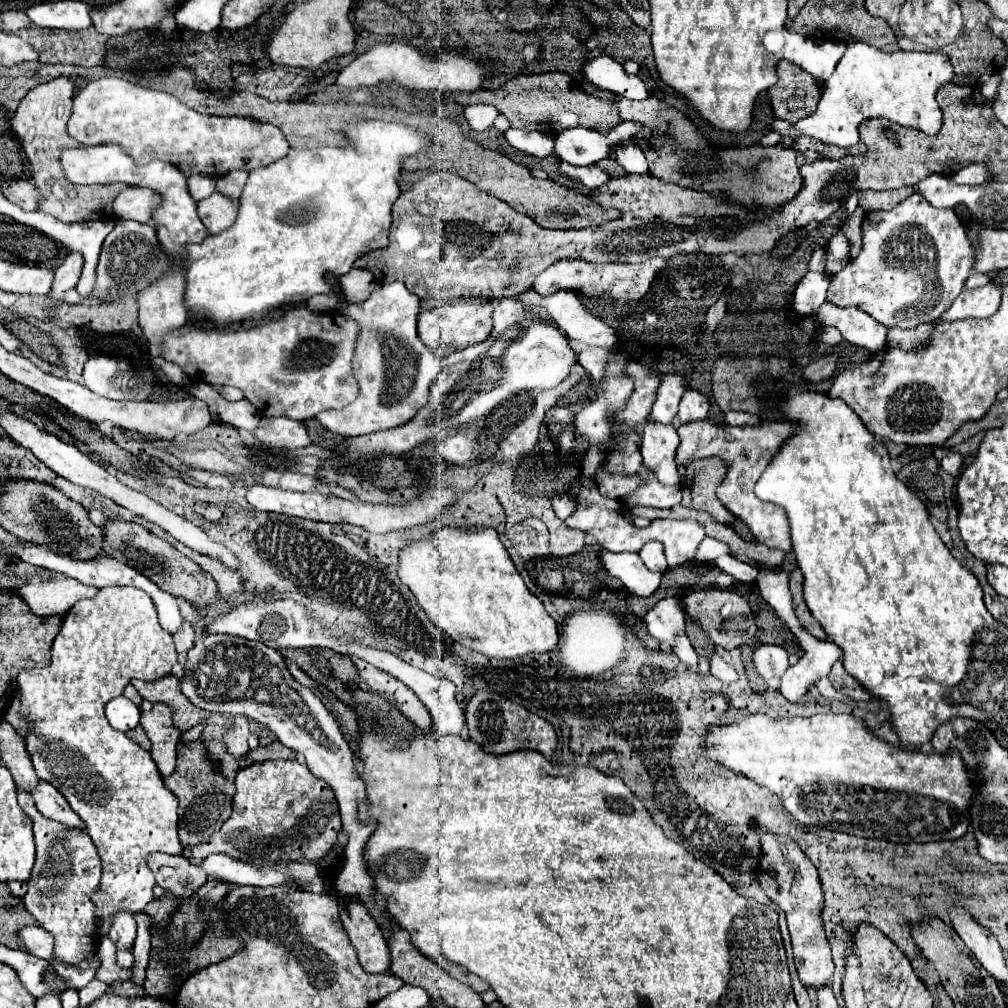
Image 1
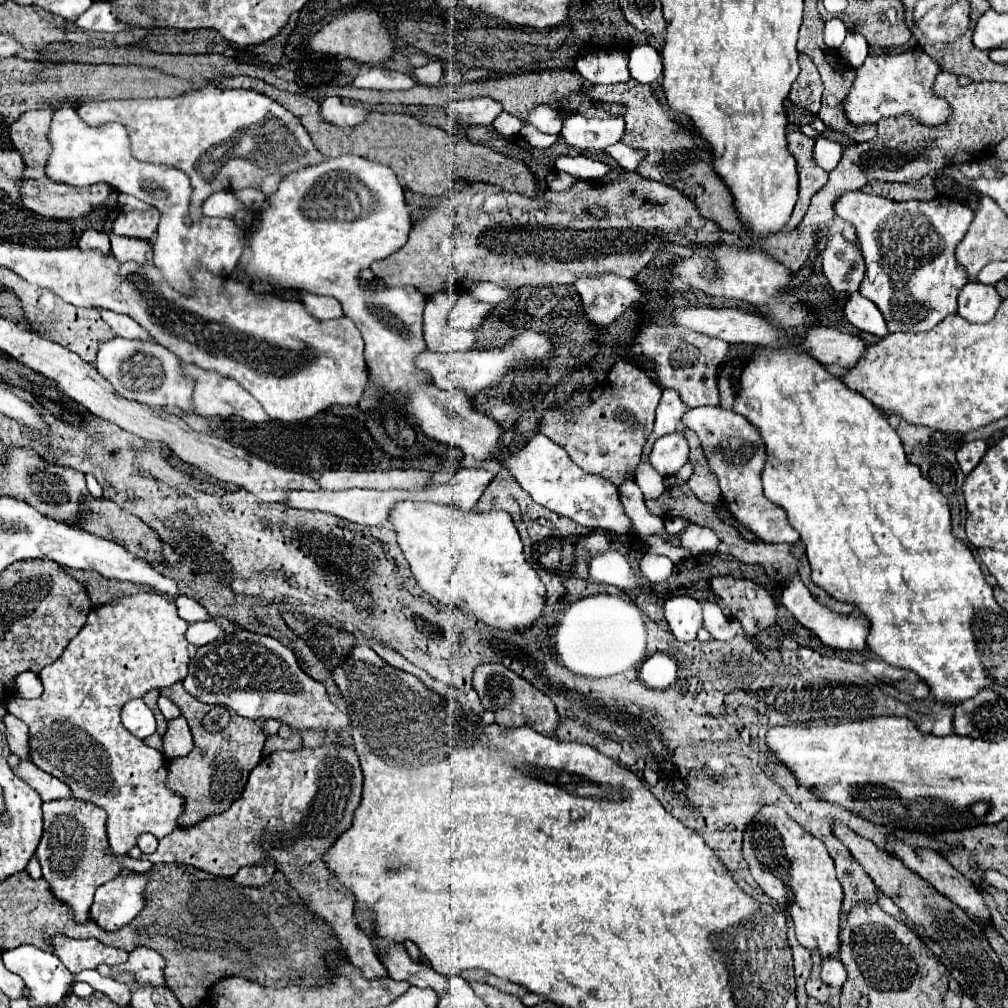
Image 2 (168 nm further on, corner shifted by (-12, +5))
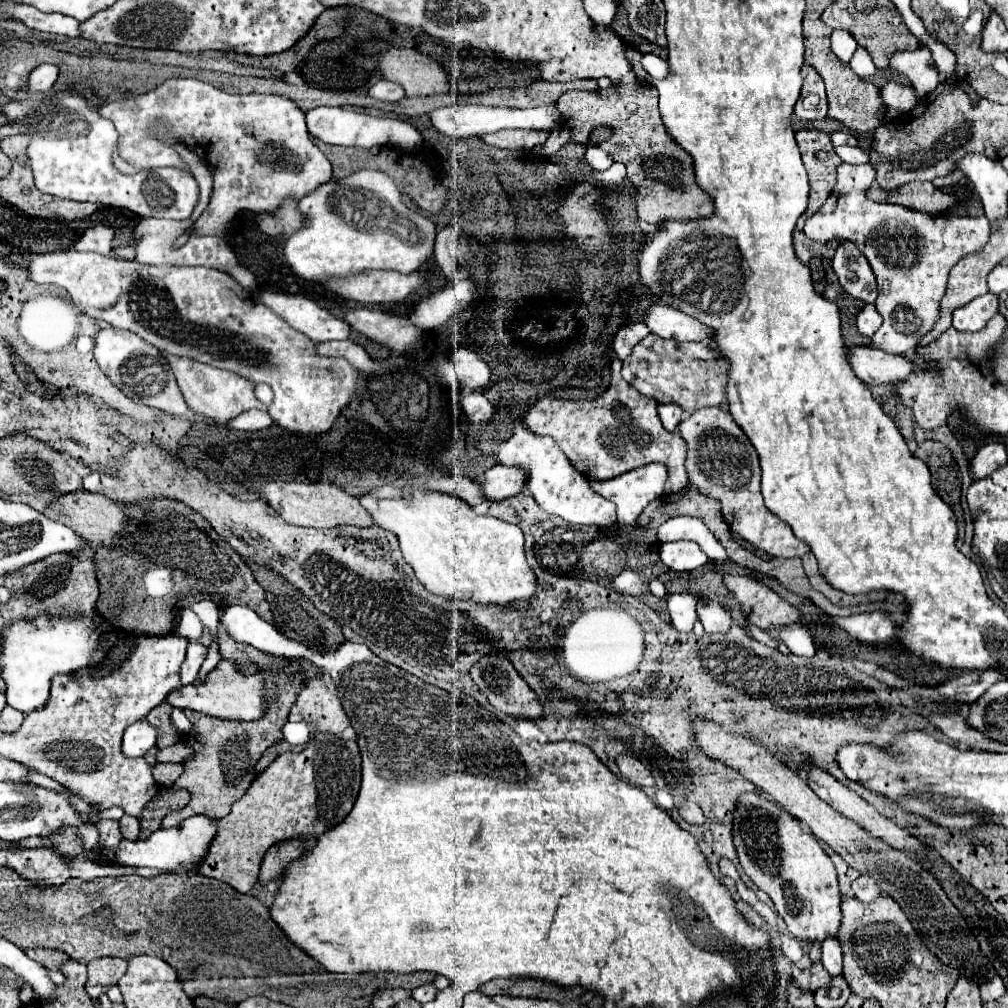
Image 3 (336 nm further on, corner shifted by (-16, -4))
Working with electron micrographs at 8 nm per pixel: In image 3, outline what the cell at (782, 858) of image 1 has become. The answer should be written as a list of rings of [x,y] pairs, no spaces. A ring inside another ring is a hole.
[[[748,793],[740,797],[738,809],[734,813],[734,845],[738,849],[742,869],[756,883],[758,889],[768,893],[768,897],[778,909],[778,915],[784,919],[788,931],[794,937],[800,937],[802,941],[808,941],[808,943],[814,943],[814,941],[822,943],[828,937],[836,937],[840,927],[840,917],[842,917],[840,913],[842,897],[838,889],[836,867],[820,847],[818,839],[812,833],[806,833],[796,821],[796,817],[792,817],[774,801]]]

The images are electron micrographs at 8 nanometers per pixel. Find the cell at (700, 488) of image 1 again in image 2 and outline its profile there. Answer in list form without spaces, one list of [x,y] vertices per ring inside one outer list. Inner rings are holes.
[[[682,428],[680,434],[688,440],[688,446],[690,446],[688,460],[692,462],[692,468],[694,468],[694,472],[692,472],[692,476],[688,480],[688,486],[692,488],[692,492],[696,492],[696,496],[700,500],[708,500],[710,504],[720,504],[722,494],[720,494],[718,480],[708,468],[706,456],[704,456],[704,452],[702,452],[698,440],[696,440],[696,434],[692,434],[688,428]]]

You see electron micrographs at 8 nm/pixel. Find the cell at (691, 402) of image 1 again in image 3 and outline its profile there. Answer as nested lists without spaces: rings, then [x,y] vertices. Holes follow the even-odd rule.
[[[650,333],[624,359],[622,377],[640,393],[658,403],[676,403],[686,413],[702,407],[720,407],[726,403],[724,385],[728,379],[728,361],[716,353],[708,343],[686,343],[660,339]]]

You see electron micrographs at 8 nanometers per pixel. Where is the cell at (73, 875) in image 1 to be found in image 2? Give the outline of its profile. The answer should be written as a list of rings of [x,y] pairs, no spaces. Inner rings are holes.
[[[70,796],[66,800],[44,802],[42,806],[44,806],[42,808],[44,810],[44,834],[38,844],[36,856],[42,864],[44,878],[52,886],[52,892],[56,894],[56,898],[60,898],[72,908],[74,918],[78,922],[84,922],[88,918],[92,896],[98,886],[112,880],[122,868],[134,868],[136,872],[146,872],[152,866],[150,862],[142,862],[134,858],[116,860],[108,844],[106,814],[96,804]]]

